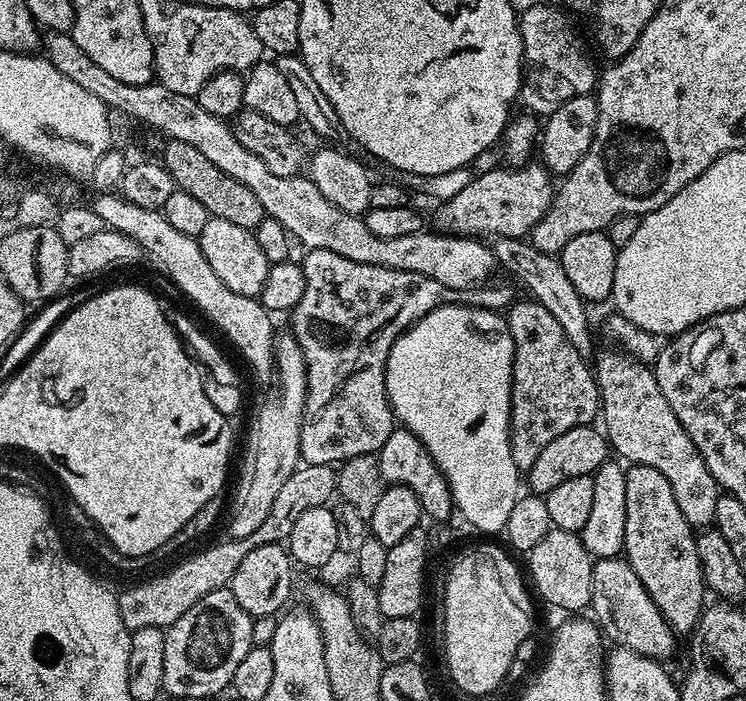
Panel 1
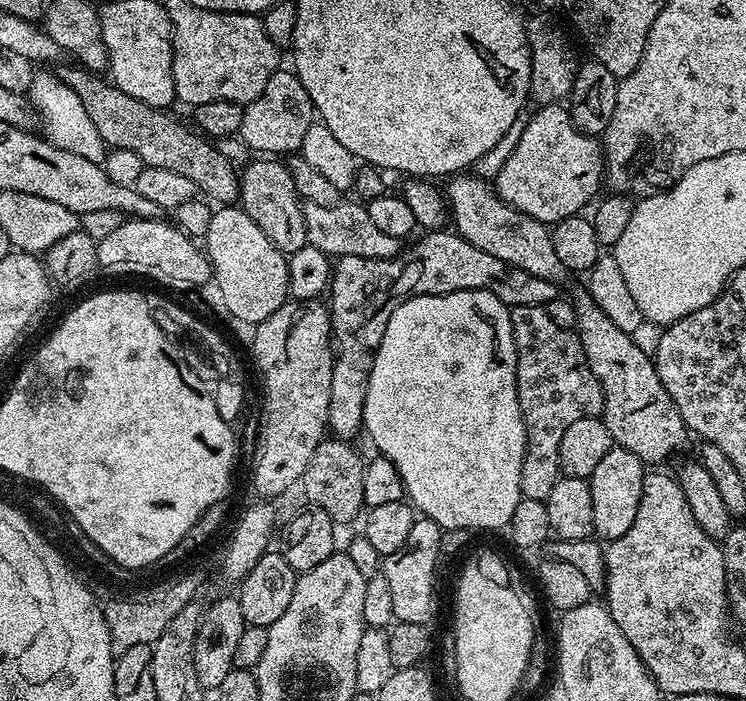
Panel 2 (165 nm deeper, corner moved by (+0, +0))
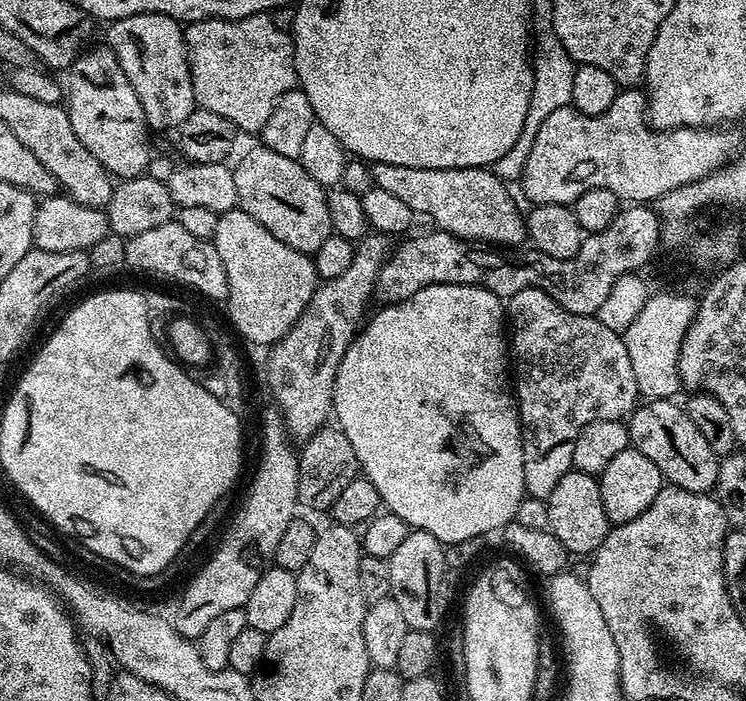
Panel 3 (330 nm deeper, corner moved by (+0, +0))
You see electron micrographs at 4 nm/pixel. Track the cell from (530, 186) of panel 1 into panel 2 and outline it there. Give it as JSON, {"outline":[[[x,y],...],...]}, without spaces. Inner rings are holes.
{"outline":[[[563,103],[546,104],[535,110],[536,113],[528,116],[514,154],[510,154],[506,166],[498,170],[494,187],[514,210],[554,226],[567,216],[583,213],[597,199],[596,191],[600,184],[602,188],[606,161],[601,141],[577,130]]]}

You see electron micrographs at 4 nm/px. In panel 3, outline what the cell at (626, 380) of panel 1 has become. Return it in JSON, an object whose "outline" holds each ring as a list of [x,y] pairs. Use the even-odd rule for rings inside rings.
{"outline":[[[394,162],[372,164],[372,182],[375,187],[395,194],[401,202],[410,206],[413,214],[425,212],[432,216],[437,229],[463,240],[471,240],[489,246],[520,246],[525,243],[528,225],[525,213],[520,213],[514,197],[508,193],[509,185],[497,178],[491,167],[486,168],[419,168],[418,166],[394,166]]]}

